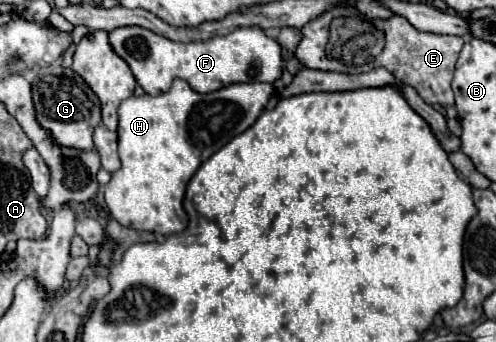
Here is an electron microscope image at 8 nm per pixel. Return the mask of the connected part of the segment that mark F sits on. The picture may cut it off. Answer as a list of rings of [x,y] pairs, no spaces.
[[[117,27],[109,31],[113,51],[129,65],[147,95],[165,93],[173,79],[185,79],[193,91],[211,93],[231,83],[275,83],[283,73],[281,45],[267,37],[261,27],[237,27],[229,35],[195,43],[175,43],[143,27]]]

